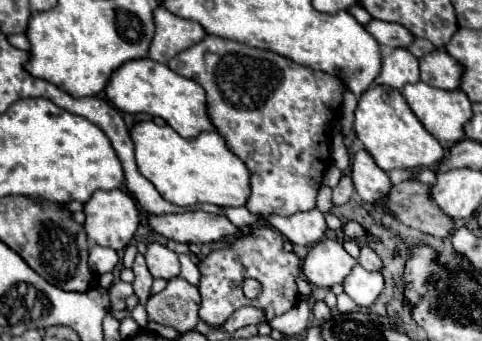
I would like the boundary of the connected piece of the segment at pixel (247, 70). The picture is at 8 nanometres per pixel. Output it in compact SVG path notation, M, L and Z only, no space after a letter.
M206 36L202 42L174 56L168 66L184 78L198 82L208 96L208 116L226 144L246 162L252 178L252 194L246 208L252 214L292 216L316 206L316 194L322 186L322 174L330 162L328 138L336 110L342 106L346 86L330 74L300 66L276 52L246 46L220 36Z

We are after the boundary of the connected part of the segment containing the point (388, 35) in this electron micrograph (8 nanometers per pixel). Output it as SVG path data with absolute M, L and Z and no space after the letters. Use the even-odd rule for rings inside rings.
M372 20L366 24L366 30L386 48L396 48L396 46L410 46L414 42L414 34L406 30L400 24L394 22L384 22L384 20Z

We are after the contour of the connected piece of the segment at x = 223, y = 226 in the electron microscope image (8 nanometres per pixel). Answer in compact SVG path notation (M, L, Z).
M206 212L150 216L150 226L170 240L194 244L218 242L228 236L238 236L240 232L240 228L234 226L226 216Z

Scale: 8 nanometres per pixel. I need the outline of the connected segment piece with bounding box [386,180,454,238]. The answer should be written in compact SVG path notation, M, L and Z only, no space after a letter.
M408 180L396 184L386 198L388 212L402 224L426 232L430 236L448 236L454 230L454 220L440 210L430 196L430 186Z

